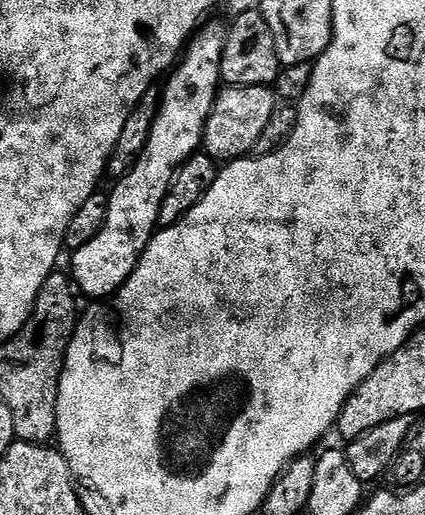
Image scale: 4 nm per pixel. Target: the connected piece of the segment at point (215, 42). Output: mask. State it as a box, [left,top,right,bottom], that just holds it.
[71,24,225,300]

